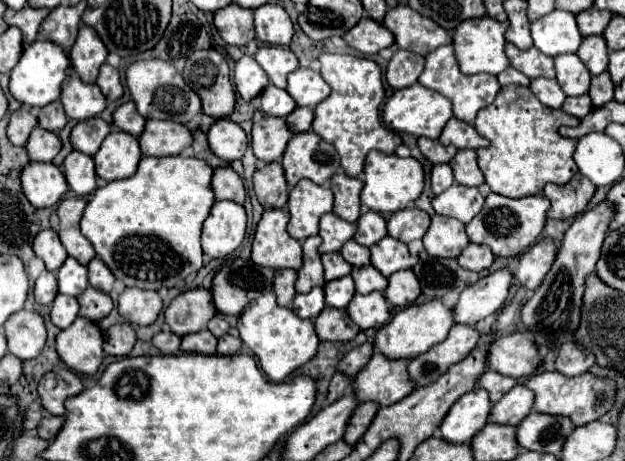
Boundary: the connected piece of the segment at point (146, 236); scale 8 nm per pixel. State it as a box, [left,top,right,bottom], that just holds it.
[80,158,214,290]

